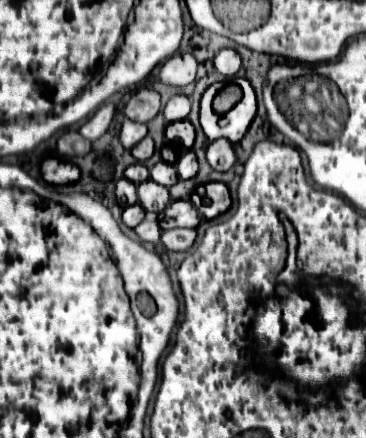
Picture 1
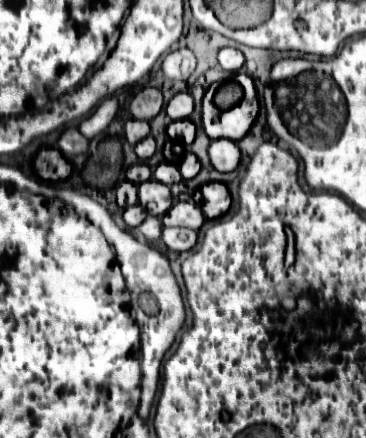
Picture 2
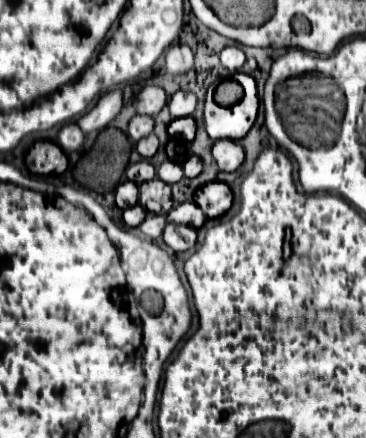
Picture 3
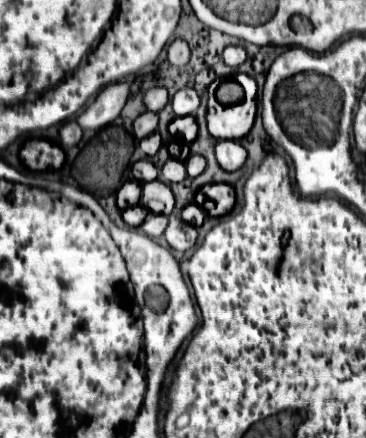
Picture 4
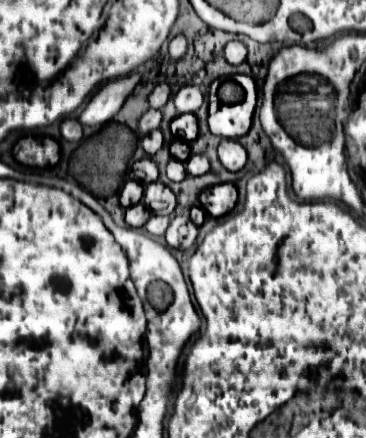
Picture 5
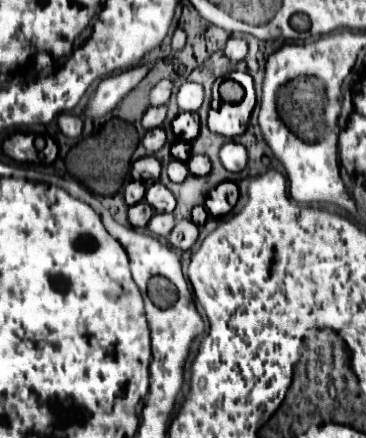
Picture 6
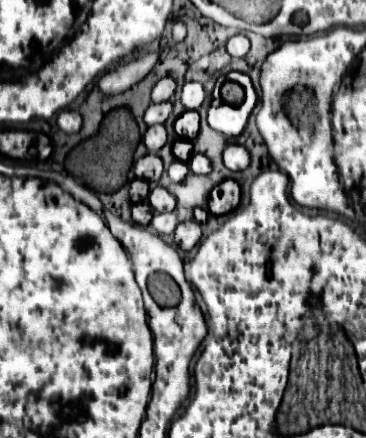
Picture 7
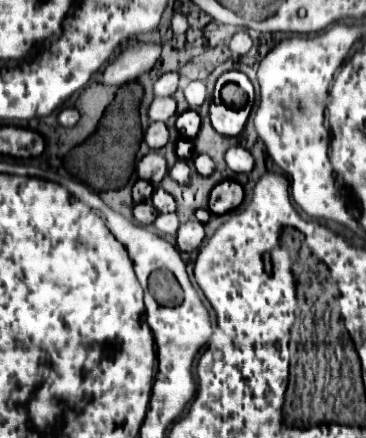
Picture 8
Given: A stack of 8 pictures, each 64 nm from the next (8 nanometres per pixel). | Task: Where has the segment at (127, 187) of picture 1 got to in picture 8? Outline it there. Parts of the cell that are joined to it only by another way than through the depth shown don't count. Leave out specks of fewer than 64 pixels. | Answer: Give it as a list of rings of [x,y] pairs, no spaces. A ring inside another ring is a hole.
[[[138,180],[138,182],[134,184],[134,188],[132,188],[134,202],[136,202],[136,204],[140,204],[140,202],[146,202],[146,200],[150,200],[152,192],[154,192],[154,186],[152,186],[150,182],[146,182],[146,180]]]

